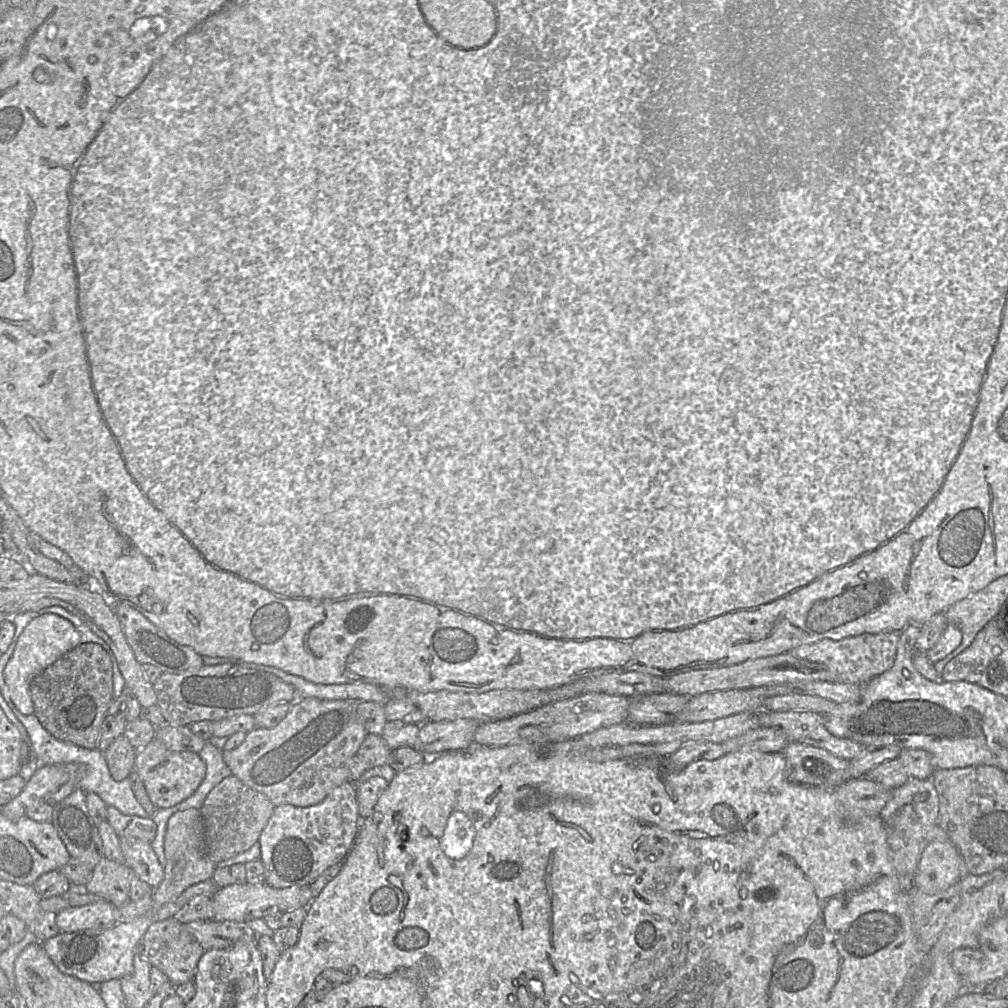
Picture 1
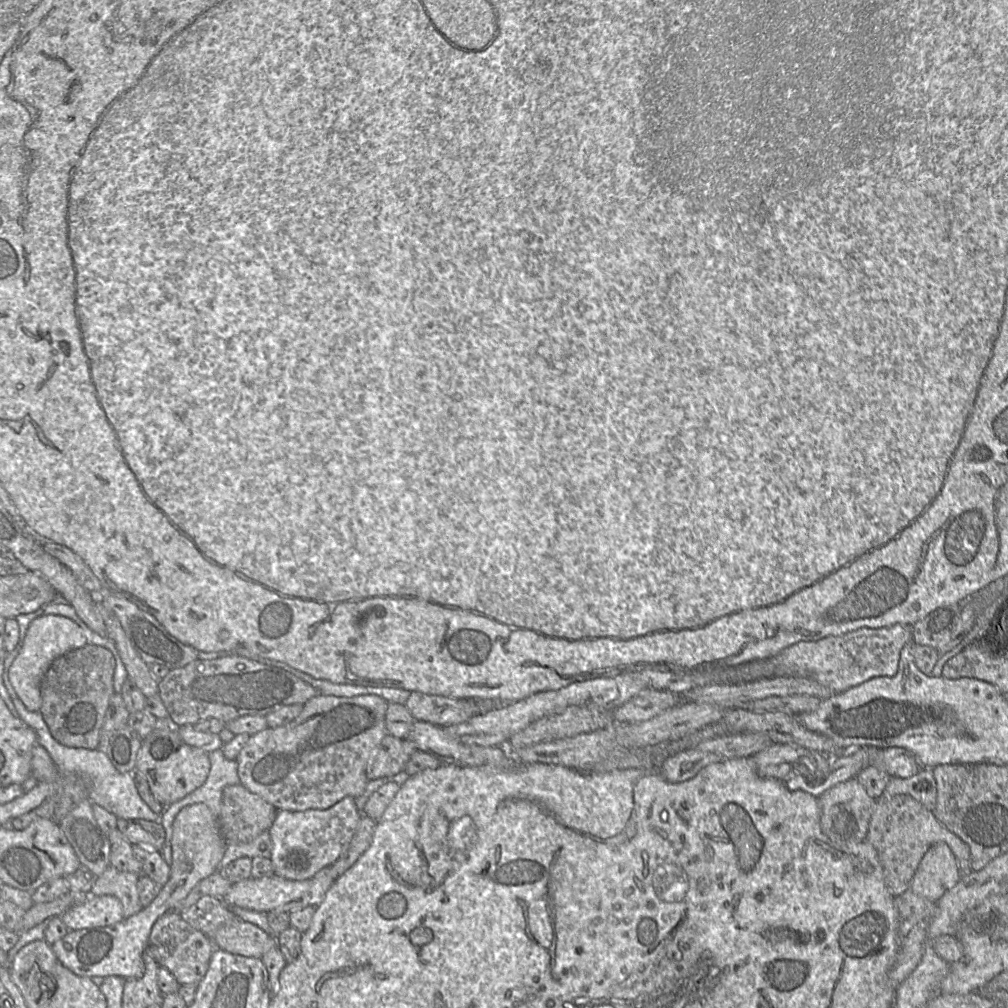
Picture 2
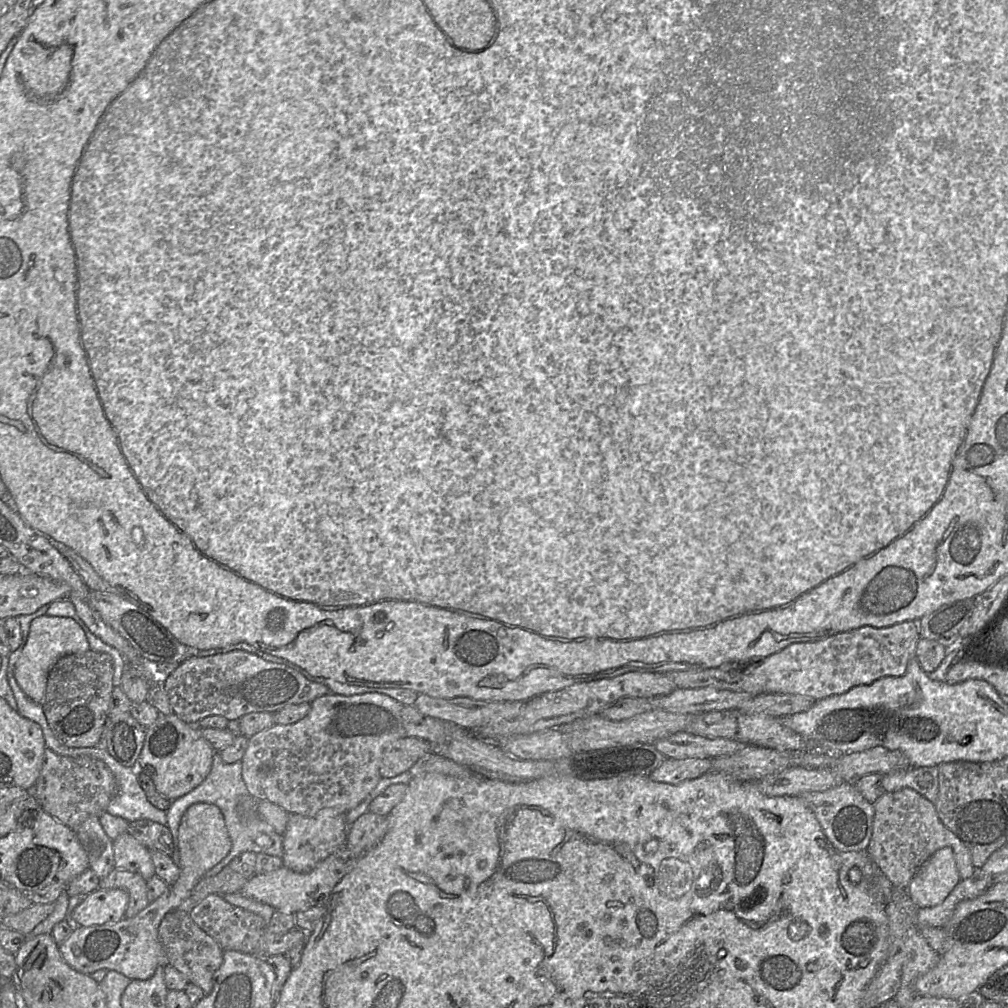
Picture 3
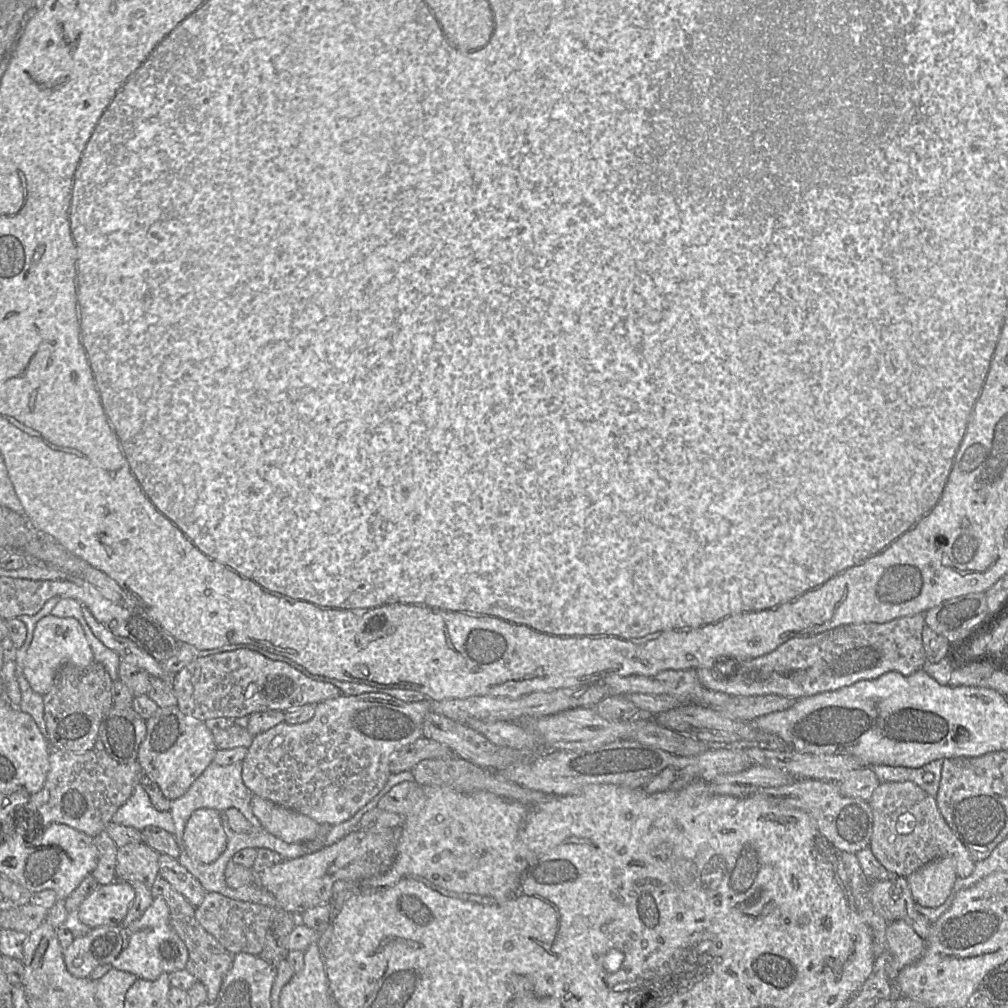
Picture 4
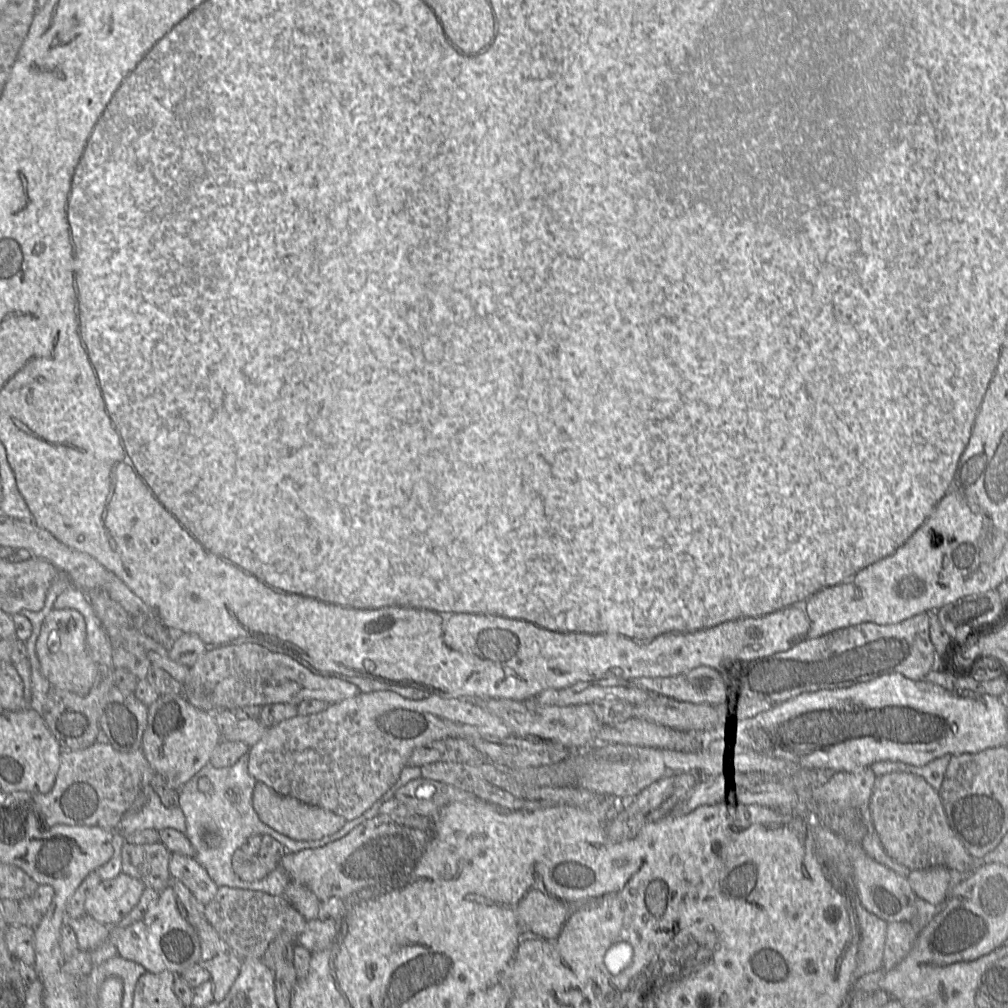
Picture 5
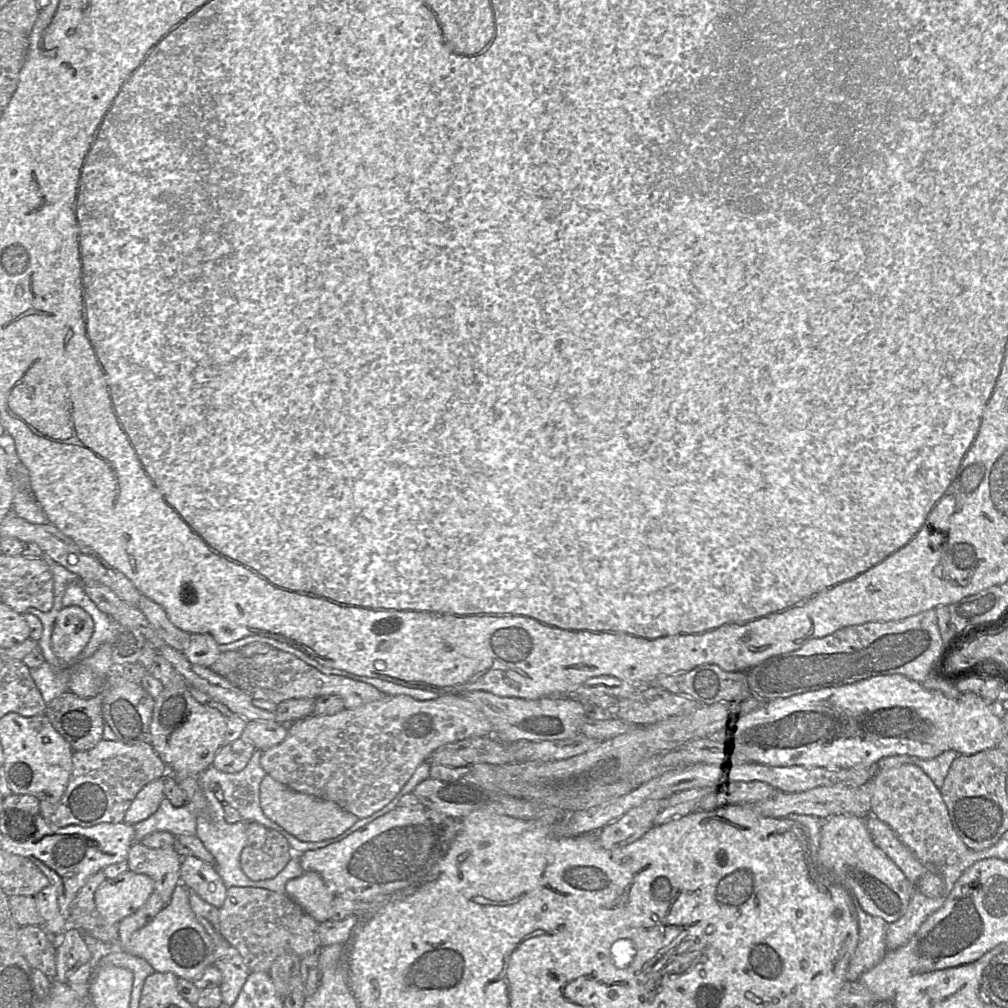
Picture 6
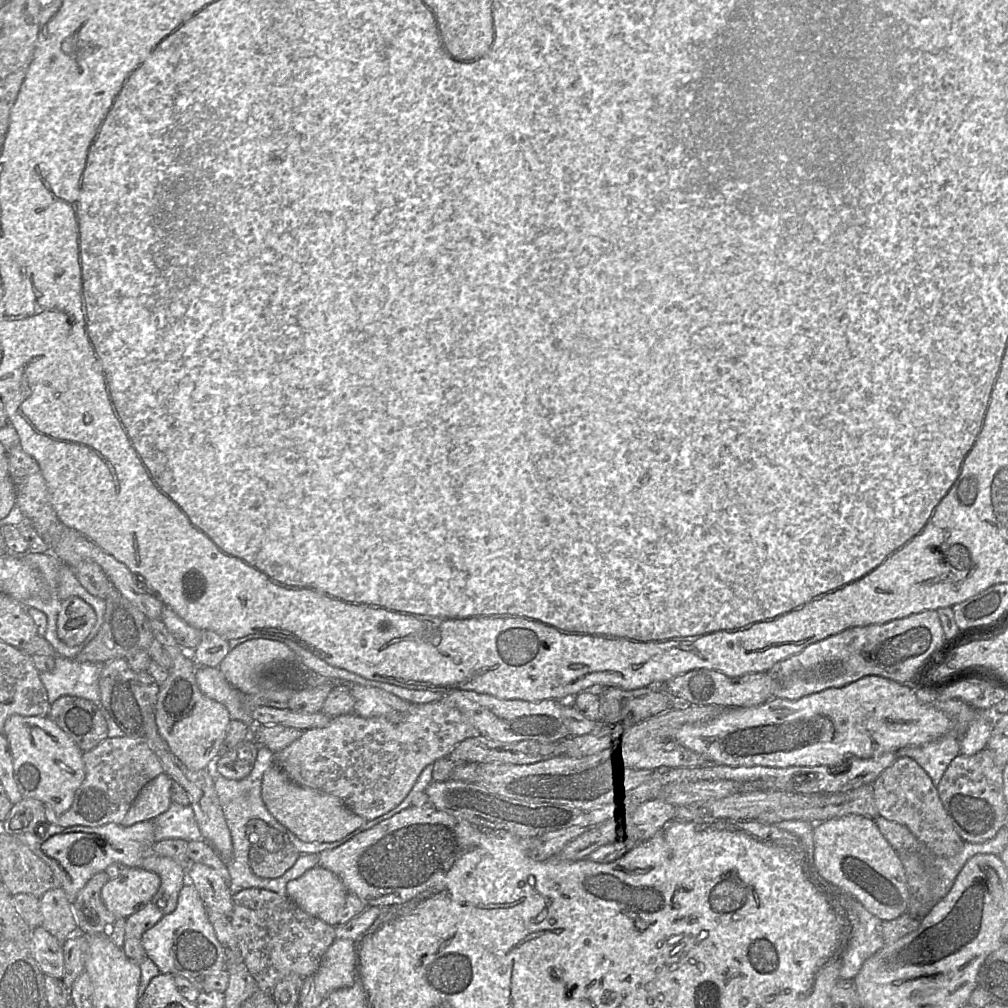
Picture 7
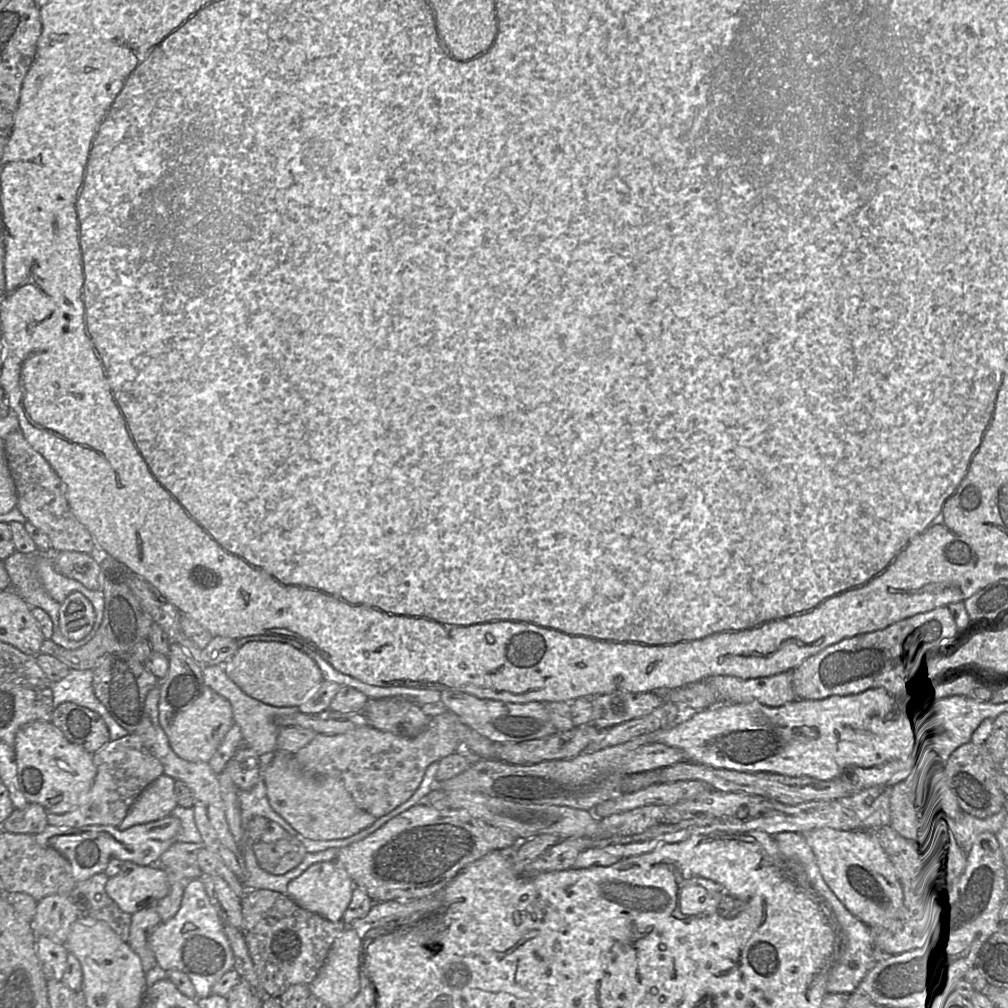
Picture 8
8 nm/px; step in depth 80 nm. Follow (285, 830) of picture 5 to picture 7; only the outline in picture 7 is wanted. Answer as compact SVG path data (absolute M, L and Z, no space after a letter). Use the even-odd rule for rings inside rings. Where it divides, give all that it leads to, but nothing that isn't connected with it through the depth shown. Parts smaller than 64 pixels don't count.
M275 763L264 773L261 794L272 816L303 842L335 842L367 821L346 807L338 797L292 782Z

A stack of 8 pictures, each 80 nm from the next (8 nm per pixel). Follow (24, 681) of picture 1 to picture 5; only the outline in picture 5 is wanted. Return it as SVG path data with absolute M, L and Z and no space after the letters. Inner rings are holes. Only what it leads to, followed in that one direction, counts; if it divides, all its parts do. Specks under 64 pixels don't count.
M74 609L50 611L36 641L36 653L41 673L51 686L66 689L80 696L89 693L97 676L97 664L89 650L86 623L79 611Z

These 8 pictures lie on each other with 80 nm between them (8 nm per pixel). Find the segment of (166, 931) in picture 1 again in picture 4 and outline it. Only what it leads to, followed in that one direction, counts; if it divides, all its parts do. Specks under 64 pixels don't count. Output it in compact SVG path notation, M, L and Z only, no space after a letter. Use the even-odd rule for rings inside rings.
M195 912L191 917L179 920L170 914L170 926L187 947L185 969L206 987L207 1002L213 1002L232 967L234 955L200 925Z

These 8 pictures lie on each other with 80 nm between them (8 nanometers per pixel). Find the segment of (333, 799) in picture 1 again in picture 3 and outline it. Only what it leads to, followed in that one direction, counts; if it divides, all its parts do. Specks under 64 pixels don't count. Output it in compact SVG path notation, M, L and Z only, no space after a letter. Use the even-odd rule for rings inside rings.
M334 808L322 809L313 816L290 814L282 834L283 866L298 873L309 872L319 862L346 846L349 827L346 822L346 813Z

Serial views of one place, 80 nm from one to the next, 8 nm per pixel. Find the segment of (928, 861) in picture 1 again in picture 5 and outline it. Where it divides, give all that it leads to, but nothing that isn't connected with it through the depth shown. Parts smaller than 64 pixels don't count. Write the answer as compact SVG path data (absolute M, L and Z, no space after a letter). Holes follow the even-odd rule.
M935 866L912 870L907 878L917 897L935 905L946 898L950 869L945 866Z

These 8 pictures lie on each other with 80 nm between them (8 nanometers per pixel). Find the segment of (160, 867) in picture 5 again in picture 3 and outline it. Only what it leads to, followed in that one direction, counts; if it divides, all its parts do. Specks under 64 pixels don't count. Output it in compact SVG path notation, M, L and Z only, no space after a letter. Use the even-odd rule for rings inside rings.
M129 833L113 840L113 852L115 868L137 873L145 881L155 875L151 851Z

